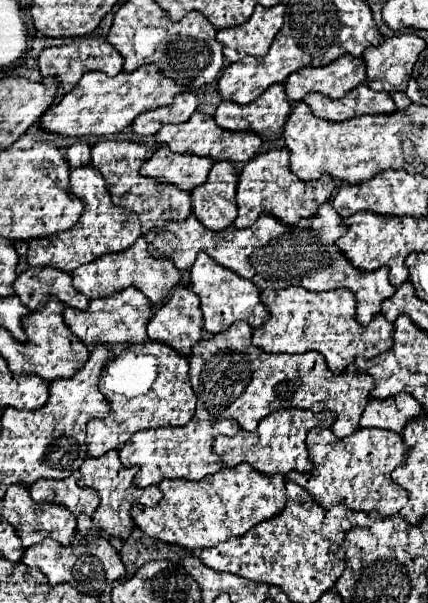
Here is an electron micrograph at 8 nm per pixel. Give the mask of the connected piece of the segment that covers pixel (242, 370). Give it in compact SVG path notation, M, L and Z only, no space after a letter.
M233 324L229 330L215 334L211 338L199 340L199 344L193 346L193 354L189 358L191 370L191 386L197 396L197 420L211 420L221 422L227 418L233 418L239 422L239 426L247 432L253 432L257 424L269 416L271 412L283 410L283 408L307 408L311 412L323 412L333 410L337 414L337 422L343 428L331 428L337 438L351 436L355 430L359 430L359 418L369 402L369 392L373 390L375 382L371 376L357 374L357 372L343 372L339 376L333 376L325 364L325 358L317 352L303 352L303 354L267 354L251 344L253 330L247 324Z

